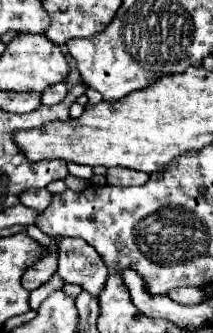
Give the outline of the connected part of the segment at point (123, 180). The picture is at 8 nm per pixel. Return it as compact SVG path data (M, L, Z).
M111 167L107 171L107 183L109 185L143 185L149 179L143 171L133 171L127 167Z

